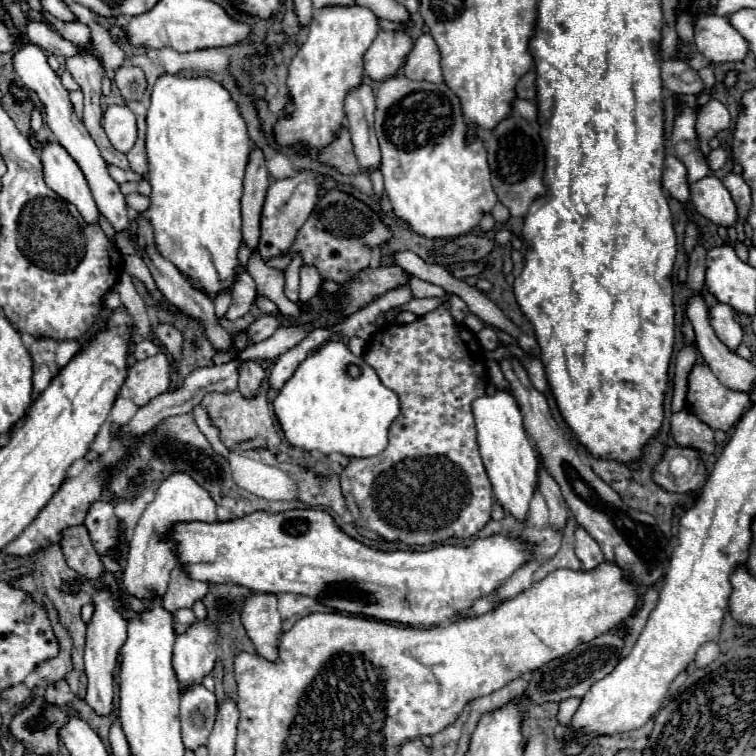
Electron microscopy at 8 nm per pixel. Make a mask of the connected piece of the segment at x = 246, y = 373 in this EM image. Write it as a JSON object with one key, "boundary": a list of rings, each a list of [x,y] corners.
{"boundary":[[[245,362],[239,372],[239,392],[245,398],[253,398],[259,394],[259,386],[265,380],[267,372],[257,362]]]}

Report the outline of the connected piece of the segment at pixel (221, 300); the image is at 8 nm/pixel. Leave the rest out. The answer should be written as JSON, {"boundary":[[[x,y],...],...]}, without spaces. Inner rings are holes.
{"boundary":[[[223,292],[223,296],[219,296],[215,300],[215,314],[217,314],[217,318],[223,318],[227,314],[229,304],[231,304],[231,292]]]}

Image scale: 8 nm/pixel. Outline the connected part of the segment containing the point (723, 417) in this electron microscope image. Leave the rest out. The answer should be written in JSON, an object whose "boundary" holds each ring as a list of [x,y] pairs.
{"boundary":[[[695,364],[689,374],[689,392],[687,392],[687,410],[705,422],[713,430],[729,430],[733,428],[743,412],[751,406],[751,398],[743,392],[733,392],[721,386],[707,364]]]}

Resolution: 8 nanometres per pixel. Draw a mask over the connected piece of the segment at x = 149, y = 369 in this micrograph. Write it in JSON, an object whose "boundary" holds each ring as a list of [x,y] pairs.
{"boundary":[[[159,352],[129,368],[129,376],[121,388],[121,396],[133,400],[137,406],[143,406],[157,394],[167,392],[169,384],[171,364],[169,358],[163,352]]]}

